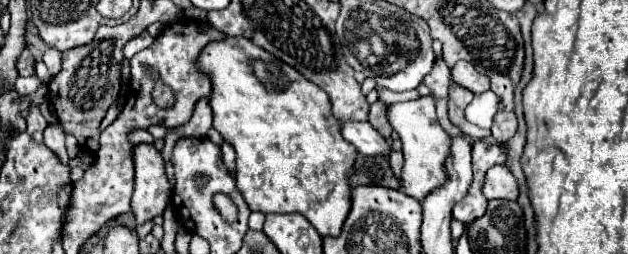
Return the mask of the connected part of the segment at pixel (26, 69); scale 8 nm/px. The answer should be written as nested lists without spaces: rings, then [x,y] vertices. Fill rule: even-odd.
[[[28,48],[20,54],[16,68],[18,68],[20,76],[32,76],[34,74],[34,56],[32,56],[32,52]]]

